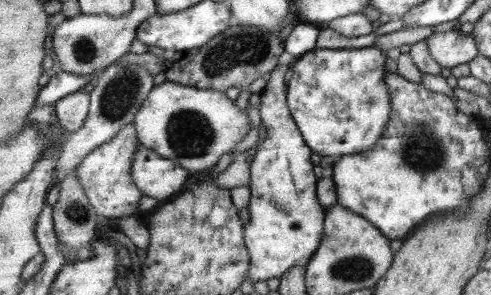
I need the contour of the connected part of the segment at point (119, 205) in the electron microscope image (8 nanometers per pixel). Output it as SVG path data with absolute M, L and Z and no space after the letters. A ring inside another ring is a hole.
M129 123L119 132L119 138L115 138L115 142L109 141L107 146L99 146L99 150L95 150L95 154L91 154L91 158L87 158L87 162L76 169L79 182L85 187L87 198L90 199L90 205L98 210L101 218L128 217L139 213L137 207L143 194L131 175L138 140L135 125Z

